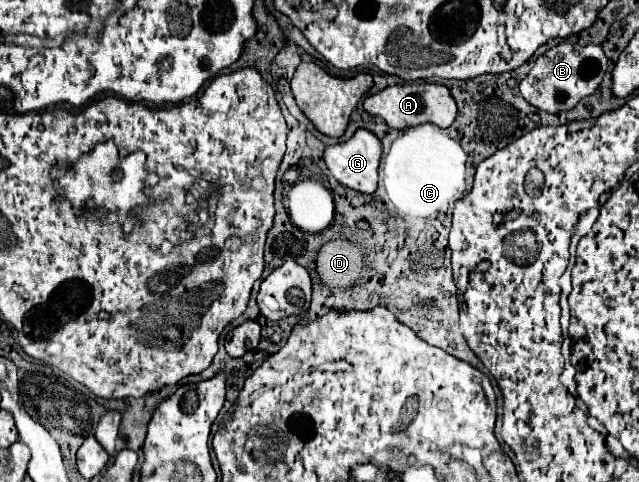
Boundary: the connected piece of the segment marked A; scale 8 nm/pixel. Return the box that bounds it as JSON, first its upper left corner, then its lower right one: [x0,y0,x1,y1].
[364,82,456,130]

